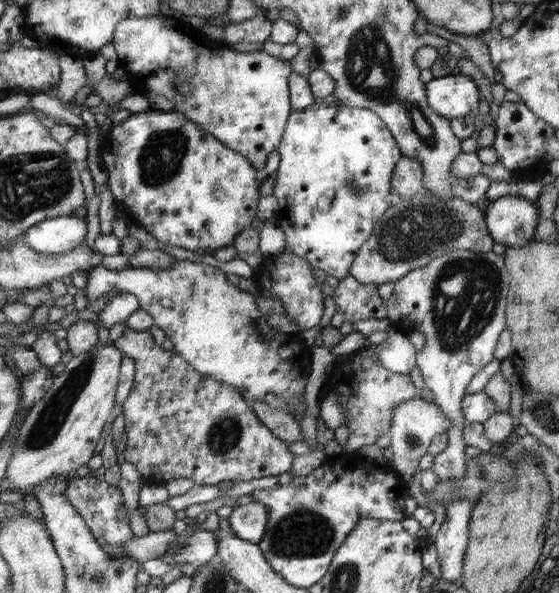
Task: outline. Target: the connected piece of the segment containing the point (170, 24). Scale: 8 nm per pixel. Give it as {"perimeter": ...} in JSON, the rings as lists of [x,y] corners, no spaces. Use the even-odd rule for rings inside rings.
{"perimeter":[[[131,16],[119,21],[112,40],[118,68],[123,68],[135,91],[145,96],[163,96],[173,102],[173,110],[221,140],[227,147],[245,155],[255,167],[264,170],[267,158],[276,153],[293,112],[290,101],[292,62],[267,51],[238,52],[221,41],[210,39],[201,30],[178,17]]]}

